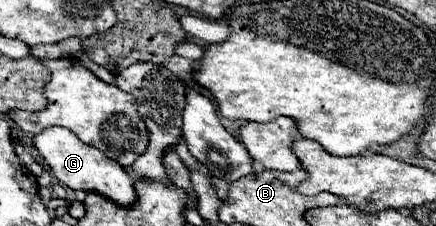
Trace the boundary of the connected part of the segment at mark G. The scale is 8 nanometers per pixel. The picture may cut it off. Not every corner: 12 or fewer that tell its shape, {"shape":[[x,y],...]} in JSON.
{"shape":[[64,127],[34,137],[52,175],[120,207],[134,181],[114,159]]}

